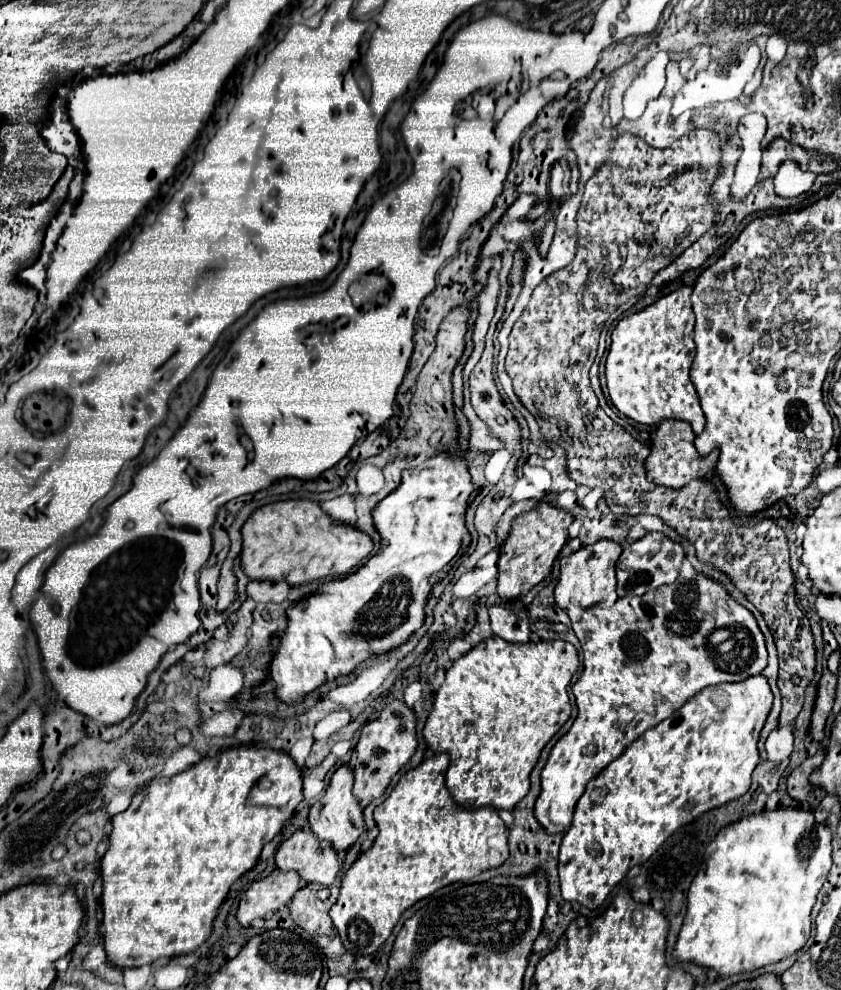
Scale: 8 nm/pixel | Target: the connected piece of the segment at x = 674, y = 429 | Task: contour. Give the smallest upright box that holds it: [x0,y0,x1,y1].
[646,420,718,488]

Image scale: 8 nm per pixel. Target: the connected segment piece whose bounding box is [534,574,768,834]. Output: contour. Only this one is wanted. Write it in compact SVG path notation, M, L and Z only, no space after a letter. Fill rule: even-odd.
M696 574L690 580L678 578L674 584L660 586L656 592L648 592L642 598L624 596L612 606L596 604L592 608L570 608L568 616L584 652L584 670L580 680L572 686L578 716L548 756L542 770L542 792L534 806L534 816L548 834L560 834L570 828L576 802L584 794L586 784L648 728L672 716L676 708L682 708L706 686L746 680L760 674L768 664L764 636L754 616L732 600L718 582L712 582L702 574Z

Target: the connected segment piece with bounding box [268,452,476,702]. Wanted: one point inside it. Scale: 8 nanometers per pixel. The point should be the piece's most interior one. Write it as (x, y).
(375, 609)

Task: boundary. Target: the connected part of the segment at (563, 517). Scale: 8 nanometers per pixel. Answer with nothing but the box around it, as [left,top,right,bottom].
[498,502,574,600]

